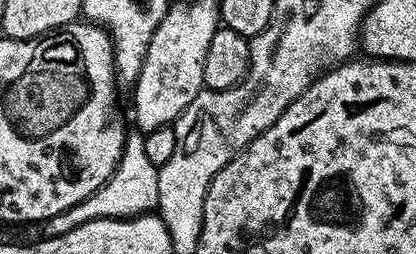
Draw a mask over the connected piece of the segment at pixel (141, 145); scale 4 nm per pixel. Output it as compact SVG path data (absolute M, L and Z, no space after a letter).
M136 126L130 127L125 135L124 154L112 178L83 202L44 221L42 233L55 237L69 233L75 226L86 224L88 221L129 219L132 216L146 215L157 208L158 192L158 165L153 164L147 156L143 131Z

